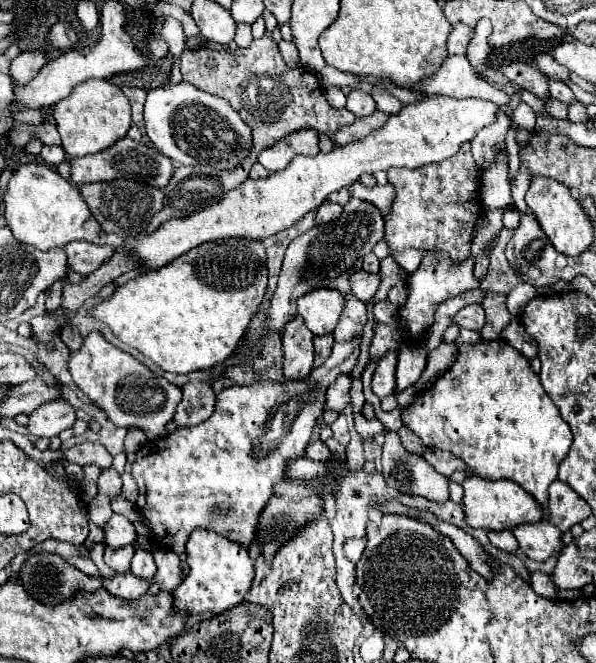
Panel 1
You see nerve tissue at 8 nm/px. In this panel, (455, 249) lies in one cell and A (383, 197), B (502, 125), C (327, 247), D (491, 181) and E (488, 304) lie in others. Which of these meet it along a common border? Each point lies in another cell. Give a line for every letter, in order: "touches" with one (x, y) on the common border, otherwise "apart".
A: touches (393, 198)
B: touches (473, 159)
C: touches (384, 227)
D: touches (478, 192)
E: apart

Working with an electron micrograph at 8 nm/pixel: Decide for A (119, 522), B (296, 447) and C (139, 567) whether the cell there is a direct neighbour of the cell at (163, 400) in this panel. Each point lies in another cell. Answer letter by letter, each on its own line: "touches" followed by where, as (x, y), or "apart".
A: apart
B: touches (156, 438)
C: apart

